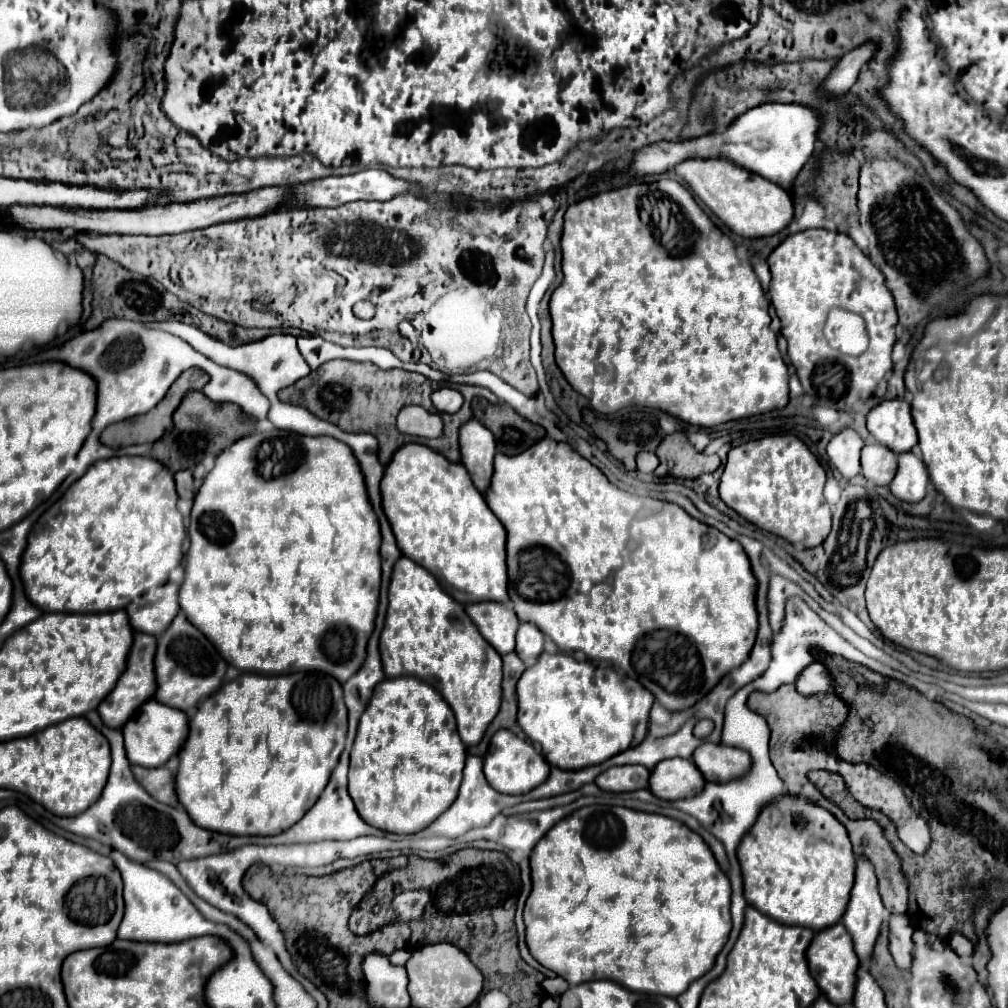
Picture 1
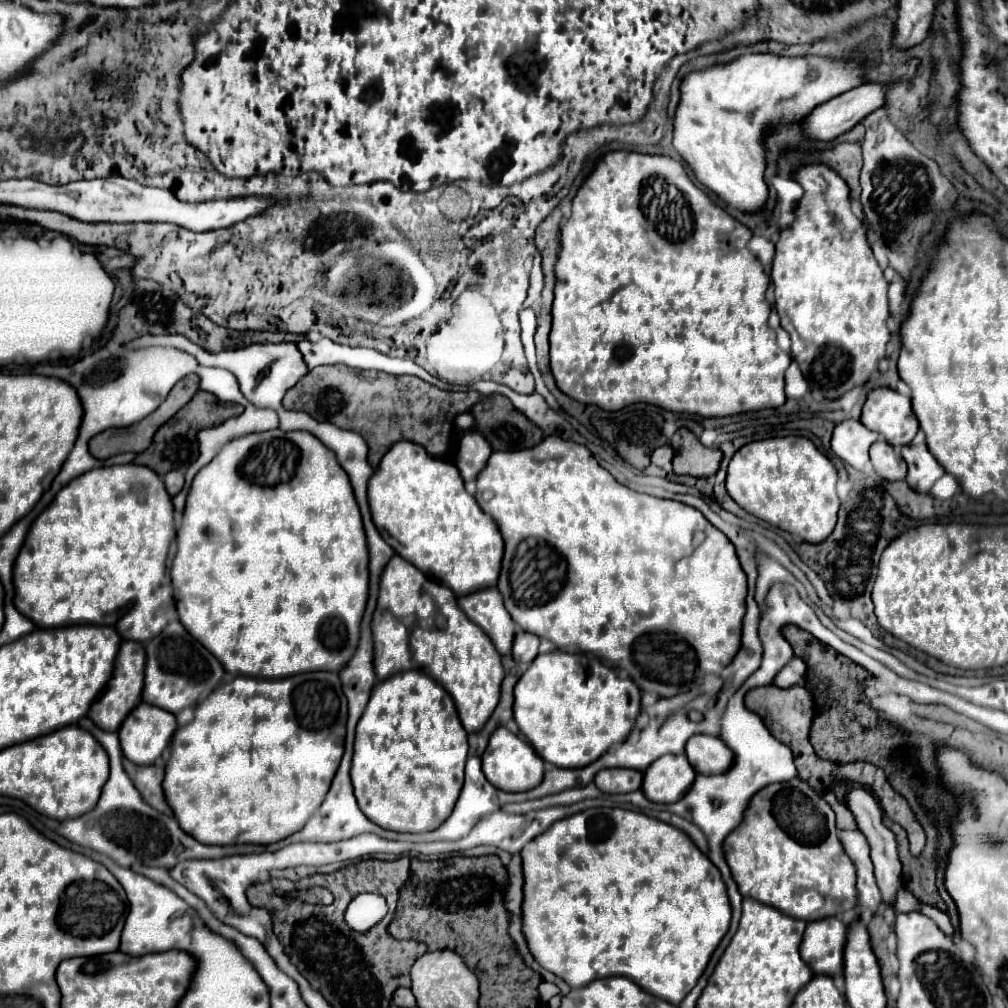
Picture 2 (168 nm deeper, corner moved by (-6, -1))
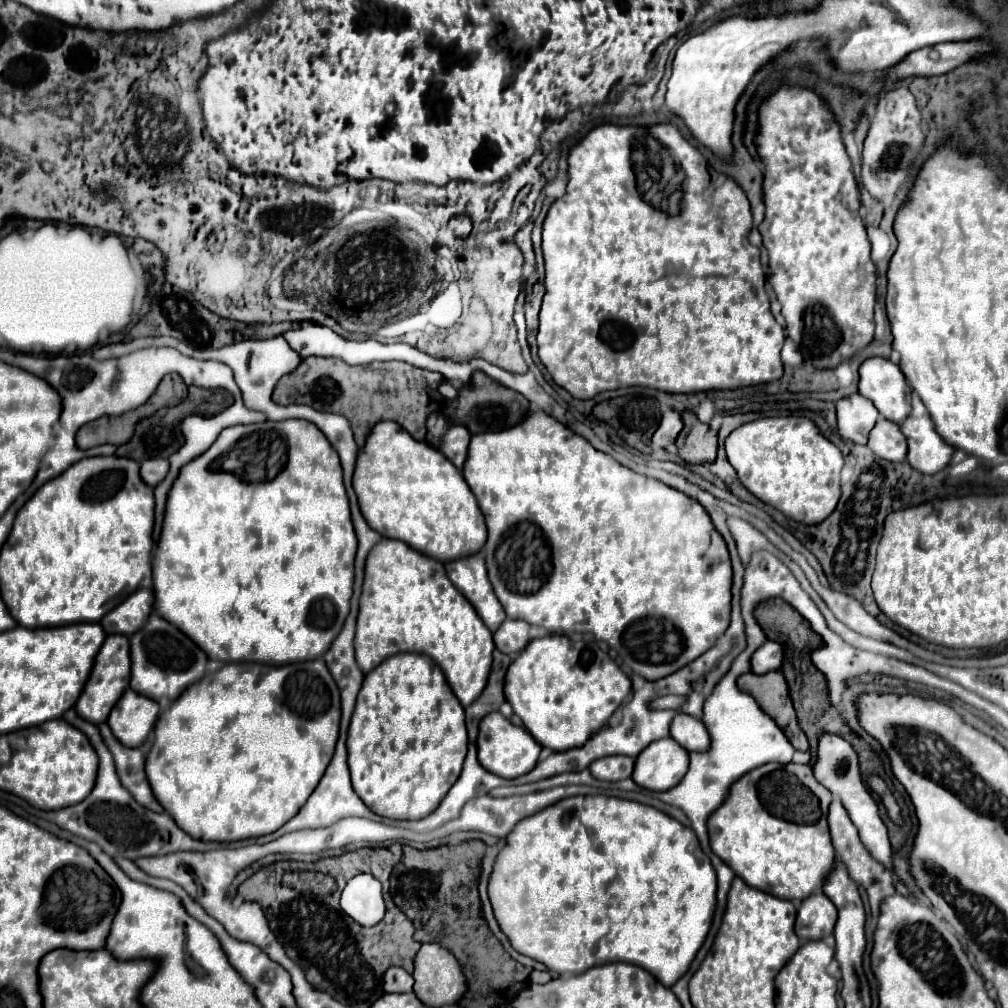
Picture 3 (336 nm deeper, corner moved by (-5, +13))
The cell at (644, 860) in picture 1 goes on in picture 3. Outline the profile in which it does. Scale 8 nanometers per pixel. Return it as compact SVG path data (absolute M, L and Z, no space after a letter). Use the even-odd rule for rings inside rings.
M574 796L560 800L558 804L552 804L550 808L544 808L542 812L536 812L534 816L526 816L526 820L520 820L514 826L514 832L506 838L506 846L496 856L490 880L488 880L488 896L494 908L494 916L502 928L502 932L508 936L514 950L520 954L542 962L552 972L570 972L570 974L582 974L588 968L594 968L598 964L614 962L614 960L626 960L630 964L642 964L650 974L654 974L662 984L672 986L690 966L694 960L698 948L702 946L710 924L712 914L716 906L716 876L714 868L708 860L708 856L700 850L700 844L694 836L694 832L686 826L682 826L678 820L666 816L664 812L658 812L652 806L644 806L632 800L622 800L614 796Z

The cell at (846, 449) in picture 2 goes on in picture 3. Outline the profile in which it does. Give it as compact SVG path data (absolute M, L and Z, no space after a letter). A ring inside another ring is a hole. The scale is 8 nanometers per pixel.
M850 394L836 402L838 434L854 444L866 444L870 430L878 422L876 406L862 394Z

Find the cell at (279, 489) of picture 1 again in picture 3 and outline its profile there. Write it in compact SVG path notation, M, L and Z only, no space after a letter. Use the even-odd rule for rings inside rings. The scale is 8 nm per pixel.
M282 420L282 422L260 422L248 426L226 428L218 440L198 458L190 460L180 468L178 478L166 498L164 522L160 542L152 560L152 590L154 608L170 624L182 628L186 636L206 652L210 660L220 662L260 662L260 664L294 664L302 660L322 658L330 648L332 640L342 630L342 624L350 610L352 580L354 580L354 556L356 556L356 534L350 518L350 506L346 488L342 482L342 466L338 454L326 440L326 436L306 420Z

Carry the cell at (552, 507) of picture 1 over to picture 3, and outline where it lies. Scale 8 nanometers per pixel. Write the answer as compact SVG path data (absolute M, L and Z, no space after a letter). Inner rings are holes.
M530 410L530 416L522 420L522 424L516 424L516 428L508 428L494 434L474 434L470 440L470 452L468 460L464 464L464 480L468 482L470 490L474 492L478 506L484 514L488 538L484 544L484 556L486 556L486 568L488 578L492 582L492 588L502 602L508 618L514 620L526 620L528 624L536 624L550 631L591 633L598 640L608 642L628 664L634 674L646 678L646 680L658 680L664 678L688 662L696 660L700 654L706 652L728 628L730 624L730 586L732 586L732 568L730 568L730 556L728 548L722 542L722 536L714 530L710 516L706 510L686 494L654 480L642 474L632 472L630 468L616 462L612 456L598 452L592 448L592 444L572 432L568 426L560 424L556 418L548 416L542 410Z

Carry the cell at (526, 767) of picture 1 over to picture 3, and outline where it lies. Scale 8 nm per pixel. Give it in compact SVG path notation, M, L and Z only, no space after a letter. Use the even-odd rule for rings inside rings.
M490 712L482 718L476 746L478 746L480 764L488 772L494 772L496 776L502 776L502 778L518 778L522 774L528 774L536 766L538 756L542 752L542 746L524 728L514 726L500 712Z

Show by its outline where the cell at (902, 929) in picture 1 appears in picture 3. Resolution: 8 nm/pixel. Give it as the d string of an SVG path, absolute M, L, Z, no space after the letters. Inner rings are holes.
M822 734L818 738L818 752L816 752L816 762L812 764L812 772L814 778L826 786L832 796L836 796L842 806L846 808L850 820L854 822L854 826L860 832L862 842L866 844L866 848L870 850L870 854L882 862L886 868L890 868L890 856L892 856L892 848L890 848L890 840L888 840L888 830L884 826L884 822L878 816L878 806L874 802L874 798L870 796L870 792L866 790L862 776L860 776L860 766L858 766L858 756L854 752L854 748L842 740L840 736L834 734Z

